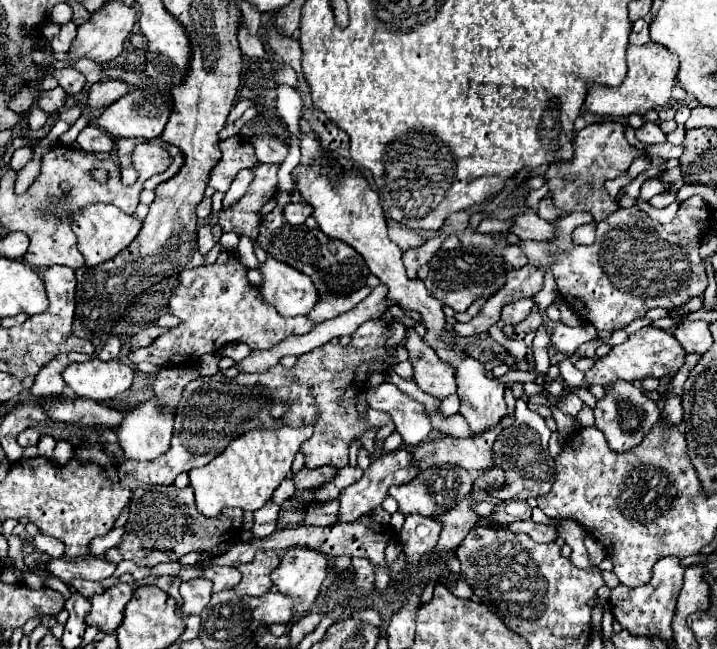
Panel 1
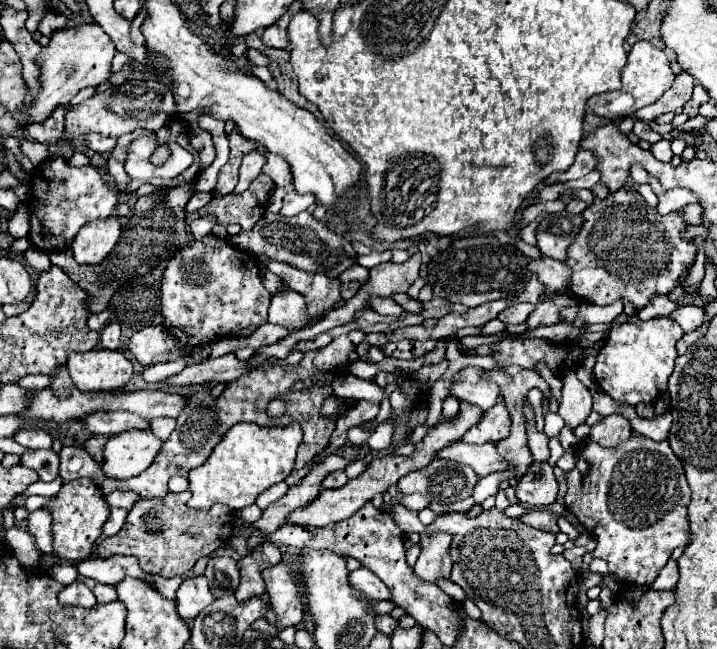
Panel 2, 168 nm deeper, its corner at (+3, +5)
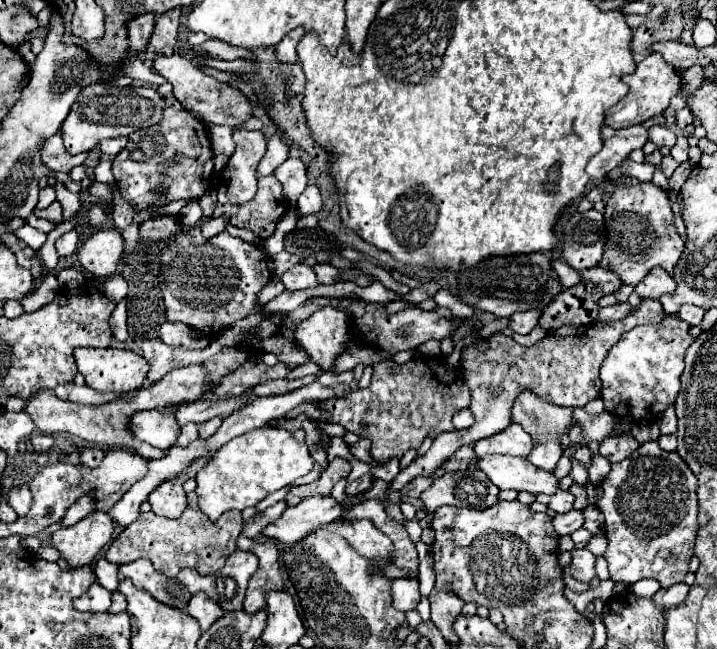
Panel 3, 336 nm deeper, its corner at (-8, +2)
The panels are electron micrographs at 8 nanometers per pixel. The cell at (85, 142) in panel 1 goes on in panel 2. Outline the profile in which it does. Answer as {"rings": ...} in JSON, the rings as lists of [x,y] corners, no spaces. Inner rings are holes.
{"rings":[[[97,133],[87,135],[87,147],[97,151],[97,153],[109,153],[115,147],[115,137],[103,137]]]}

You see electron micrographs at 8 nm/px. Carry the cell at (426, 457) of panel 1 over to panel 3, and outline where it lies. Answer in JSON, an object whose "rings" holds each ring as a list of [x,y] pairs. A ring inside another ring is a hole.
{"rings":[[[492,454],[476,460],[476,466],[488,474],[488,478],[500,488],[512,490],[526,490],[532,494],[554,494],[558,490],[558,480],[552,472],[540,470],[524,458],[506,456],[506,454]]]}

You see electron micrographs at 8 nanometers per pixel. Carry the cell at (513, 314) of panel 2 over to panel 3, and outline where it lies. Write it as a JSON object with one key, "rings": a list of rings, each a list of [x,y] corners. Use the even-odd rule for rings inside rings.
{"rings":[[[526,310],[526,312],[520,312],[520,314],[512,314],[508,326],[518,334],[530,334],[530,330],[538,324],[540,314],[542,314],[540,310]]]}

